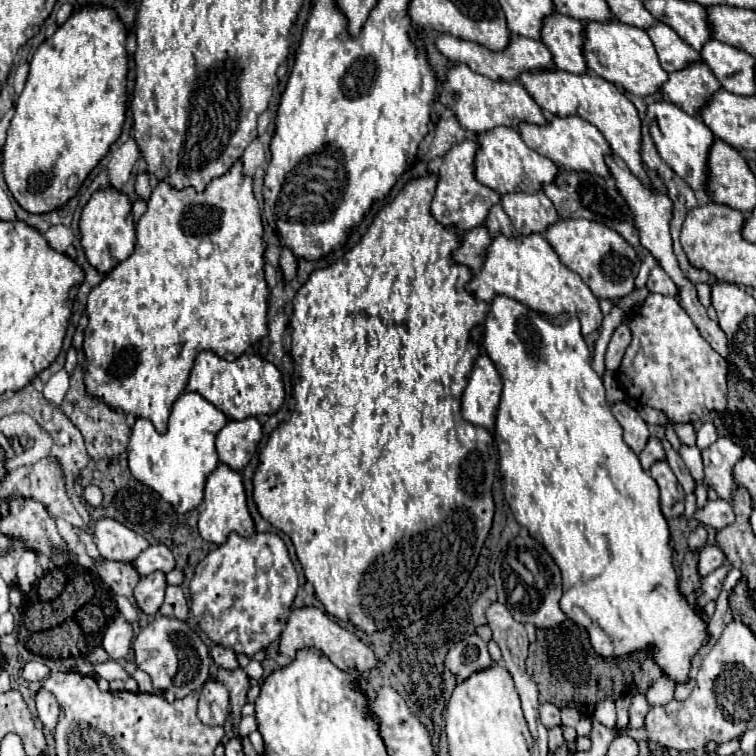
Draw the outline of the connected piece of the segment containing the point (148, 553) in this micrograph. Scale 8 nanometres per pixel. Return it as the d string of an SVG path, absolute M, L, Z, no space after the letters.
M156 544L156 546L148 546L136 560L134 560L134 568L140 576L146 576L150 572L164 572L168 574L170 570L174 570L174 556L172 552L164 546L164 544Z

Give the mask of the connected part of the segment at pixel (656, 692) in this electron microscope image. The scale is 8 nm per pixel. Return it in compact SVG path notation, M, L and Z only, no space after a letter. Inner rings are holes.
M662 674L656 682L650 684L646 692L646 700L650 704L668 704L674 698L674 680L670 680L666 674Z

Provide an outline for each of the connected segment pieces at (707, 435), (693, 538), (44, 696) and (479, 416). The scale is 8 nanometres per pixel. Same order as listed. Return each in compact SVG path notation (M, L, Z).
M704 422L704 424L700 426L700 430L698 430L696 446L698 446L700 450L704 450L704 448L708 448L716 438L718 438L718 436L716 436L716 428L714 428L714 424L712 424L712 422Z
M698 524L692 532L690 532L690 536L688 536L688 546L690 546L690 550L700 550L704 544L706 544L706 528L702 526L702 524Z
M40 688L36 694L36 708L38 708L38 718L42 720L44 728L54 734L54 728L58 722L58 710L60 710L56 698L50 692L46 692L44 688Z
M480 354L472 366L468 386L462 394L462 418L474 426L494 432L496 408L500 402L502 380L486 354Z

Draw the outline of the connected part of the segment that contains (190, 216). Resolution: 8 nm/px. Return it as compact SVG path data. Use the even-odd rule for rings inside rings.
M240 162L228 174L214 178L202 194L196 194L194 188L174 190L166 182L156 184L148 200L148 210L136 224L134 252L106 274L100 286L88 296L88 326L82 344L86 354L86 392L112 410L150 418L158 432L166 432L172 404L184 392L194 358L202 350L210 350L232 362L268 334L268 288L262 268L260 208L252 192L252 178L242 174Z

